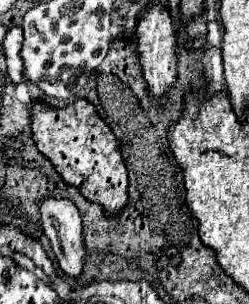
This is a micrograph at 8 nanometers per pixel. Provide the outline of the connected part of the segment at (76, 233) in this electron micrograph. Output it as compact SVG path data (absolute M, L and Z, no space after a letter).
M43 198L39 204L41 226L51 242L59 268L69 276L79 276L83 270L85 246L81 240L81 216L71 200Z

